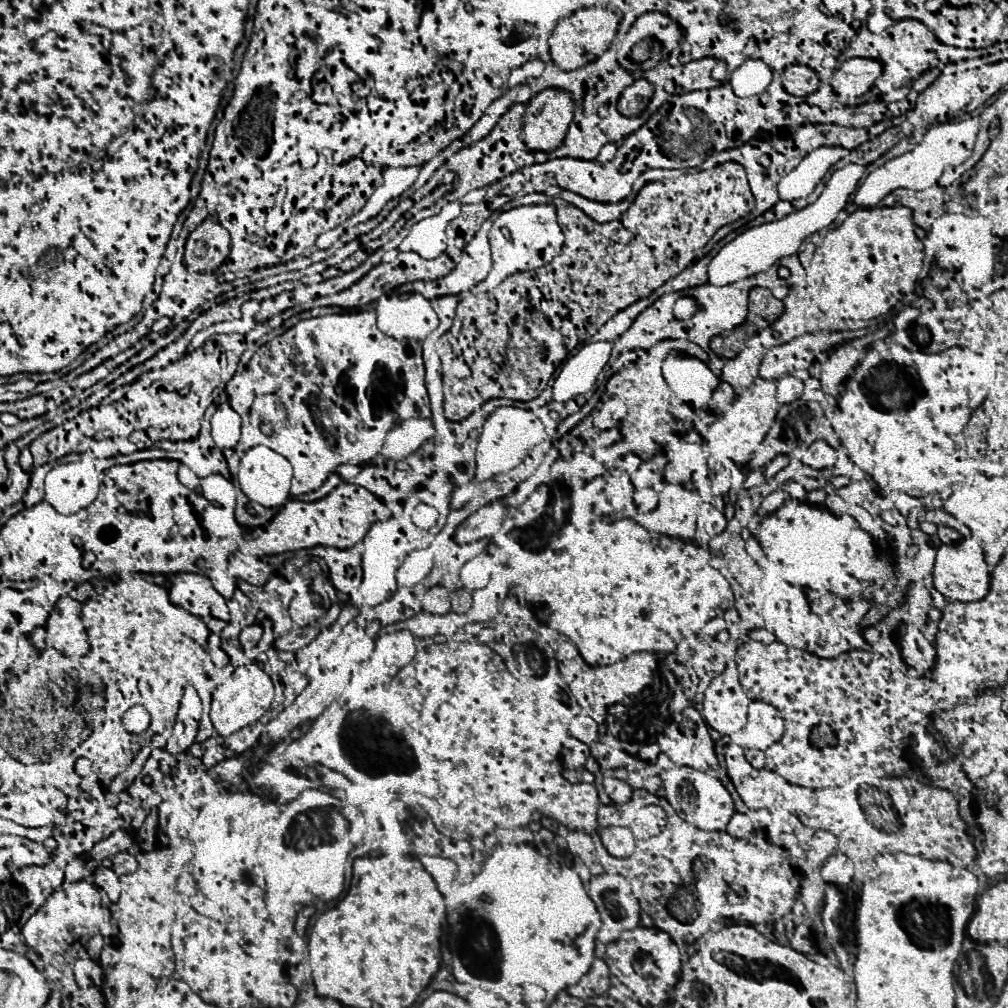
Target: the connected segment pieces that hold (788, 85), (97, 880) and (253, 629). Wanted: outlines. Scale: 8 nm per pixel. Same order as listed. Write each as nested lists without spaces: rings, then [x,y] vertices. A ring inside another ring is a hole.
[[[794,64],[794,66],[784,68],[780,84],[790,96],[804,98],[804,96],[812,94],[818,88],[818,76],[810,68]]]
[[[98,866],[92,874],[92,882],[106,894],[108,902],[116,902],[120,898],[120,878],[114,874],[114,870]]]
[[[250,624],[246,628],[242,628],[240,632],[240,644],[242,646],[256,646],[262,638],[262,628],[256,626],[256,624]]]

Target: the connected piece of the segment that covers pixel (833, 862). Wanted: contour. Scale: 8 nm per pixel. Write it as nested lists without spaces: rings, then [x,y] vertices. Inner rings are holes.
[[[830,854],[822,864],[820,864],[820,876],[824,882],[828,884],[848,884],[852,880],[854,874],[854,866],[848,862],[848,858],[844,854]]]

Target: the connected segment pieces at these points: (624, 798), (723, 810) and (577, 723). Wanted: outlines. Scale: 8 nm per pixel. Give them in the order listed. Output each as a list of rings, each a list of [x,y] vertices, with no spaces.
[[[606,776],[604,778],[604,786],[606,786],[606,792],[608,792],[610,800],[616,802],[616,804],[624,804],[624,802],[628,802],[632,798],[632,788],[624,780]]]
[[[676,766],[668,772],[662,772],[662,782],[666,790],[666,800],[672,804],[674,812],[680,814],[686,822],[694,824],[700,830],[726,830],[732,814],[734,814],[734,804],[730,792],[722,786],[722,782],[708,772],[698,772],[686,766]]]
[[[580,714],[568,722],[568,734],[588,746],[598,742],[598,726],[592,718],[588,718],[584,714]]]

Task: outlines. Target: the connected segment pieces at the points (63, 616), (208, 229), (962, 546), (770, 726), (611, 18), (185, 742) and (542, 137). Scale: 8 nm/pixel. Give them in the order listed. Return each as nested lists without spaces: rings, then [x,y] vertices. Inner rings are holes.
[[[64,596],[56,602],[52,614],[46,624],[46,638],[56,650],[68,656],[84,656],[90,650],[88,634],[84,630],[82,610],[88,598],[78,601],[70,596]]]
[[[206,218],[188,238],[184,262],[192,272],[216,270],[228,258],[230,244],[230,234],[214,218]]]
[[[966,536],[960,538],[960,542],[954,544],[942,544],[936,548],[936,562],[932,570],[932,586],[938,594],[942,594],[946,600],[958,600],[958,602],[972,602],[980,600],[988,594],[988,570],[984,562],[984,546],[974,538]]]
[[[764,702],[748,704],[748,720],[742,730],[730,736],[730,742],[740,748],[752,748],[764,752],[784,732],[784,722],[776,716],[776,710]]]
[[[610,8],[578,10],[576,14],[562,18],[554,26],[554,30],[550,34],[550,40],[548,40],[550,42],[548,54],[552,56],[552,62],[562,70],[576,70],[580,66],[586,66],[596,56],[600,56],[608,50],[608,46],[612,44],[612,40],[616,36],[616,26],[618,26],[618,18]]]
[[[188,686],[184,692],[182,706],[178,710],[176,726],[172,730],[172,736],[168,740],[168,752],[180,754],[186,752],[196,742],[196,732],[202,718],[202,698],[196,688]]]
[[[542,90],[530,102],[524,104],[522,140],[530,150],[552,152],[556,150],[568,132],[576,102],[568,92]]]

